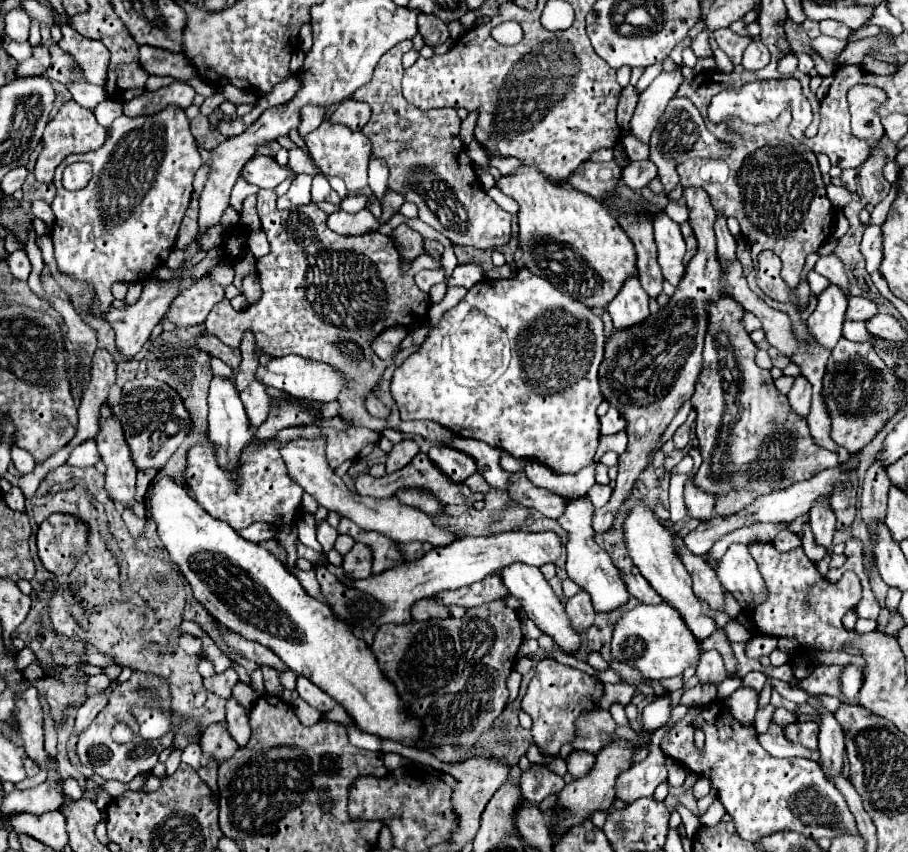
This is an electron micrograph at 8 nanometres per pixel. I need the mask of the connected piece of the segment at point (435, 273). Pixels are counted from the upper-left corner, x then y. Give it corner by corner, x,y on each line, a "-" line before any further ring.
422,270
416,274
416,284
424,292
430,292
430,288
442,280
444,280
444,270

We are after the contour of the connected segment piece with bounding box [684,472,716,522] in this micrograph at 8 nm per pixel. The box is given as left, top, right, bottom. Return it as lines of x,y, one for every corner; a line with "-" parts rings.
692,472
686,486
684,486
684,504
686,504
686,510
688,510
688,518
700,520
700,522
710,522
714,500
716,498
712,494
700,490
694,484
694,472

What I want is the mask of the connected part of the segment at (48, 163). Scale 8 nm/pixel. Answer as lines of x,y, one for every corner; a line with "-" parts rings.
74,100
70,102
64,102
60,112
54,116
52,122
48,122
46,130
44,130
44,136
42,136
42,142
44,142
44,148
38,156
38,162
36,162
36,170
34,170
34,176
38,182
52,182
54,178
54,170
56,166
68,156
68,154
78,154
78,152
90,152
90,150
98,150
106,140
106,128
100,126
92,114
92,110
86,110
82,106
78,106

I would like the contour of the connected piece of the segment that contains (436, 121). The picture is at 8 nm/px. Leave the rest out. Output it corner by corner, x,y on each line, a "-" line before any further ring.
404,40
398,46
394,46
390,52
386,52
378,66
374,68
374,76
368,84
364,84
360,90
354,92
354,100
364,100
372,106
372,118
362,128
362,132
372,142
372,154
386,160
390,168
388,176
388,188
398,190
404,194
408,202
414,202
418,206
418,218
432,226
436,232
444,234
452,244
458,246
474,246
480,250
496,250
500,246
506,246
512,236
512,216
504,212
480,186
474,164
470,162
458,132
460,132
460,118
454,108
442,108
442,110
420,110
406,102
400,90
402,80
402,56
412,50
412,42

